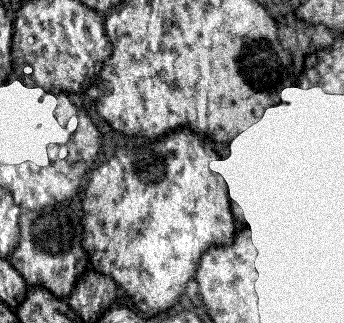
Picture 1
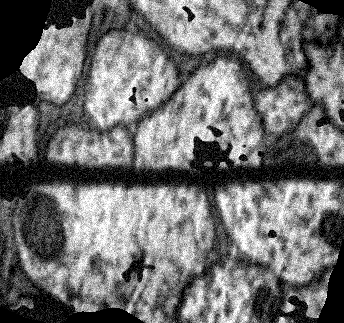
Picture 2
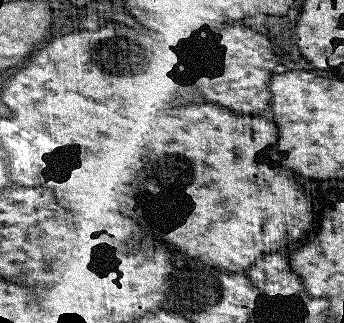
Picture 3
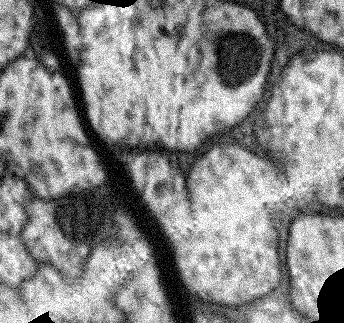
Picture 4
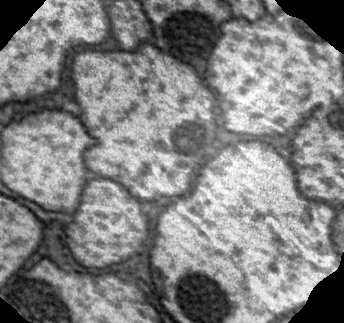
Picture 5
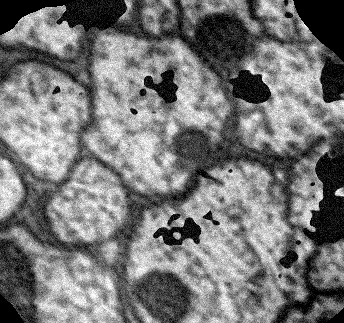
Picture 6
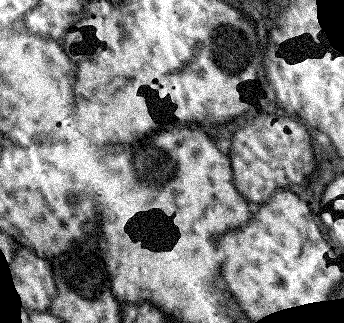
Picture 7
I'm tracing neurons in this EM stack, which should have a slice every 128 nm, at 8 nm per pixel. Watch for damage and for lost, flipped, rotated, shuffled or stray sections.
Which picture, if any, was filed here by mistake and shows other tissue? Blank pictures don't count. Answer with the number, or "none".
none

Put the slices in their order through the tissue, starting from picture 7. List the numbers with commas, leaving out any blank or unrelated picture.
7, 3, 1, 6, 5, 4, 2

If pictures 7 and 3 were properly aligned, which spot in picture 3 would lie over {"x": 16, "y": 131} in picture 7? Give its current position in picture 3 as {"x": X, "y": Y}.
{"x": 40, "y": 278}

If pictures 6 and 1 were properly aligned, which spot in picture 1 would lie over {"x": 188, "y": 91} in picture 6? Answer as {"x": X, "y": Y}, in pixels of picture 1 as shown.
{"x": 117, "y": 208}

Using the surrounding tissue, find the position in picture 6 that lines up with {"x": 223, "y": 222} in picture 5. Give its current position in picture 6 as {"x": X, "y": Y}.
{"x": 208, "y": 233}

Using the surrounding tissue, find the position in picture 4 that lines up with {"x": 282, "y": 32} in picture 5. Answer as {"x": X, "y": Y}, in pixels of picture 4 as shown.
{"x": 11, "y": 149}

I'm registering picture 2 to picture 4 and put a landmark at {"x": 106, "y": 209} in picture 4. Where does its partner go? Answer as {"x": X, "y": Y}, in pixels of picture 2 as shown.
{"x": 275, "y": 156}

